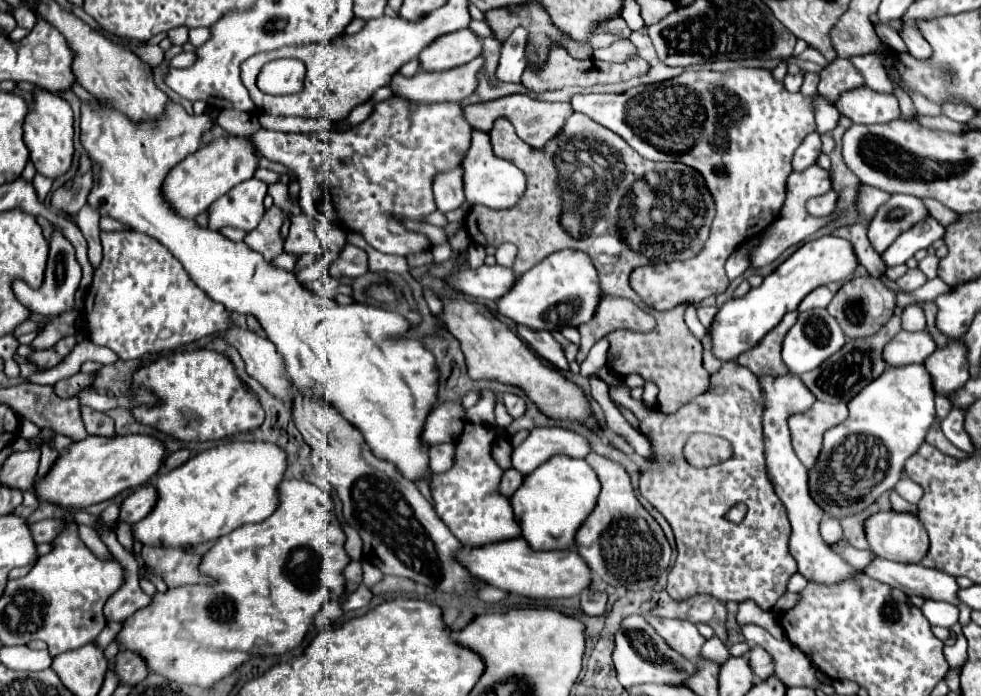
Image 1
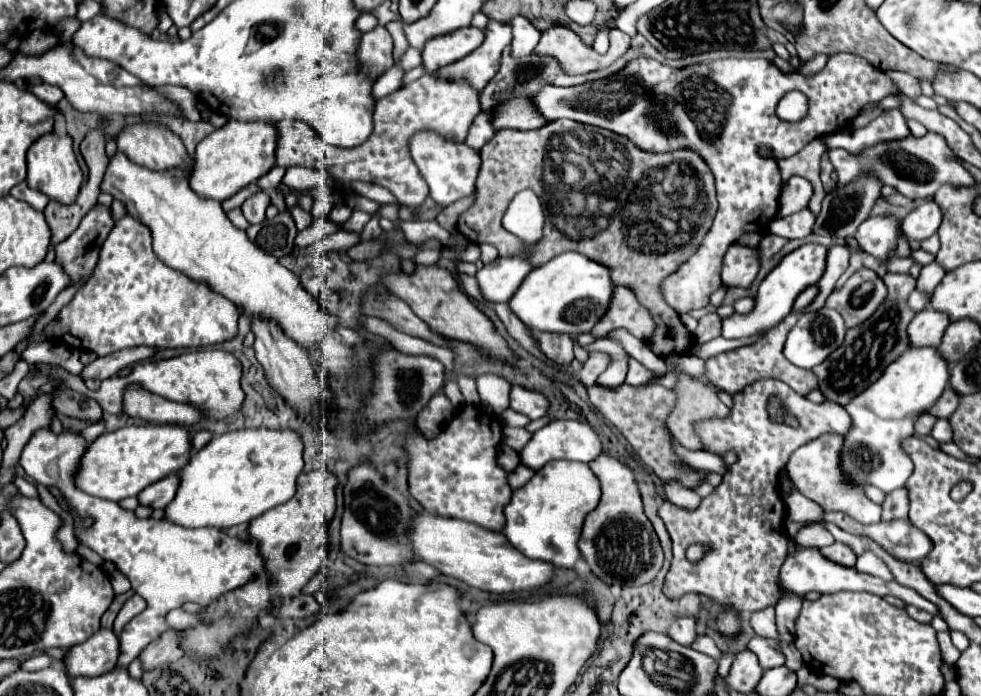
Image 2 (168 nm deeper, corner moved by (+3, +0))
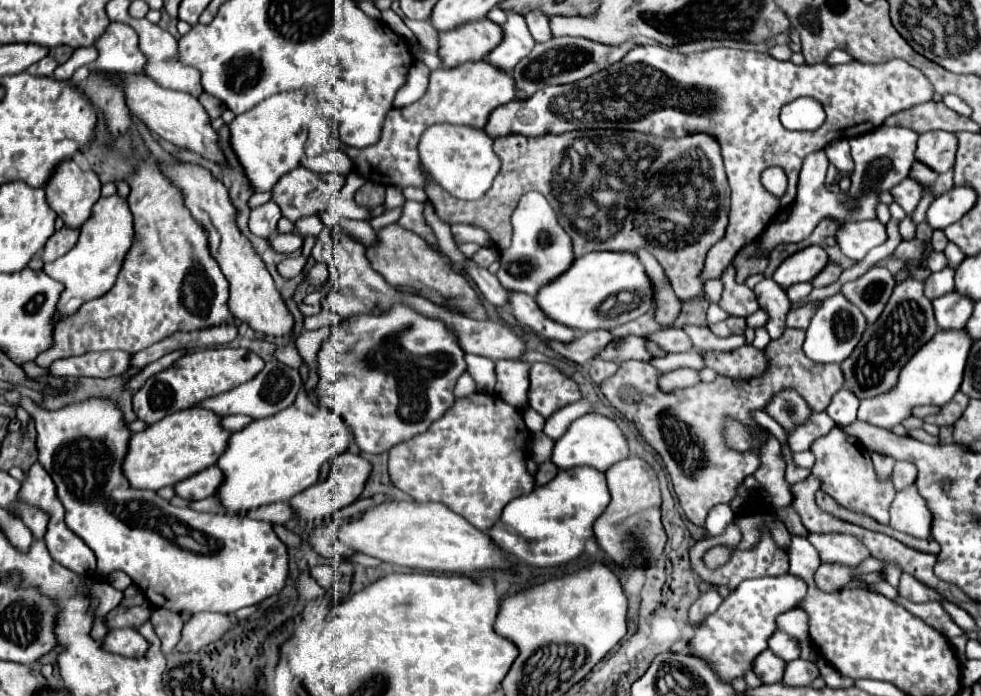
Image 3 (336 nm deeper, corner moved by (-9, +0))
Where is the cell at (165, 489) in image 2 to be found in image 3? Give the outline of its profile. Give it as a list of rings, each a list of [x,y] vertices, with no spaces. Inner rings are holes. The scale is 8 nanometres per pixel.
[[[208,467],[200,471],[198,475],[192,475],[190,479],[176,483],[174,491],[178,497],[188,499],[188,501],[204,499],[204,497],[212,497],[220,483],[222,483],[222,471],[218,467]]]

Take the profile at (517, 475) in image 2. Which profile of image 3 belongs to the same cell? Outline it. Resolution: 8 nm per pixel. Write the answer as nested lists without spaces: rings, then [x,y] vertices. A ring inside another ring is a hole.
[[[544,461],[538,465],[534,481],[536,481],[536,485],[546,485],[548,481],[552,481],[556,477],[556,473],[558,473],[558,467],[554,467],[554,463],[550,463],[550,461]]]

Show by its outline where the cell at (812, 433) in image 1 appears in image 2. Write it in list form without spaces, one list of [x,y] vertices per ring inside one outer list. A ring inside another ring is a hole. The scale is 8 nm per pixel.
[[[820,435],[818,439],[812,439],[810,443],[798,447],[792,453],[786,465],[788,475],[792,483],[798,487],[798,491],[804,497],[816,501],[824,511],[840,511],[860,523],[878,523],[882,507],[872,503],[864,495],[862,487],[854,485],[852,479],[848,479],[848,475],[842,471],[842,465],[840,465],[842,445],[844,445],[844,439],[840,435]]]

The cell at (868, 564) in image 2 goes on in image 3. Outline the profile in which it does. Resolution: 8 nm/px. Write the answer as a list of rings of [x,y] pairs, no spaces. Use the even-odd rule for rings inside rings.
[[[902,573],[902,577],[900,577],[898,595],[904,597],[904,599],[908,599],[908,601],[914,601],[914,603],[926,603],[926,601],[940,599],[940,595],[934,589],[926,587],[924,583],[920,583],[918,579],[914,579],[908,573]]]

